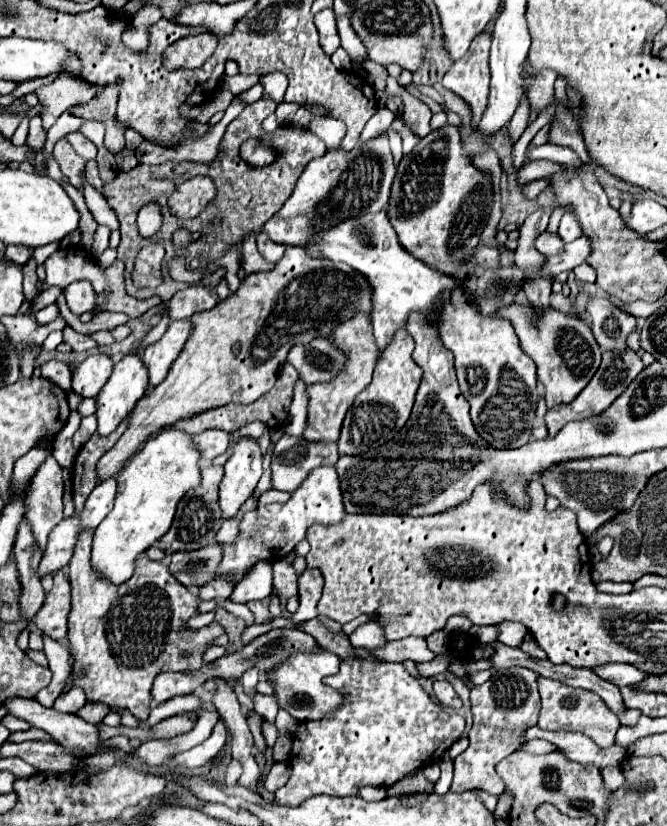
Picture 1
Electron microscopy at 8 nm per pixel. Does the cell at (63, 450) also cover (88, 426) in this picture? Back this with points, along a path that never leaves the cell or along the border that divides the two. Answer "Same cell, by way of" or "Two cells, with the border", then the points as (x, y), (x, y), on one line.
Two cells, with the border (78, 451), (73, 446), (73, 435), (79, 429), (82, 418)

